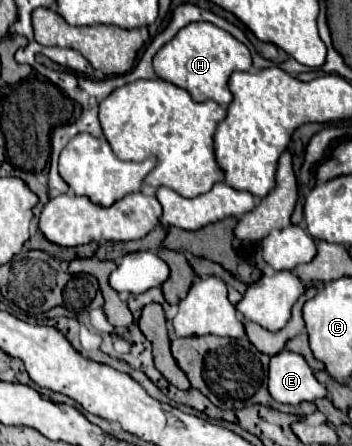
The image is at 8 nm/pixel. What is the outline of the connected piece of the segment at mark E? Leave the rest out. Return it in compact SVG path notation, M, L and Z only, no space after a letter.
M290 350L270 356L268 390L276 402L294 406L304 400L314 402L316 398L326 396L326 388L314 378L306 360Z

